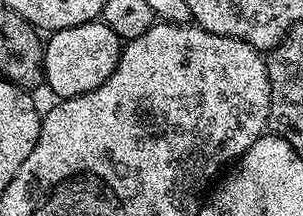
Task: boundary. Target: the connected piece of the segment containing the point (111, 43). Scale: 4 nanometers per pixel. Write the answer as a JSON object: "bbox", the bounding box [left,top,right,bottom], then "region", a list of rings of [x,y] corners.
{"bbox":[42,21,124,100],"region":[[[101,21],[76,25],[68,29],[60,29],[53,32],[45,40],[42,52],[42,73],[45,86],[50,86],[50,91],[59,100],[71,99],[77,95],[88,93],[108,77],[116,69],[116,65],[122,56],[124,43],[119,39],[108,25]]]}

